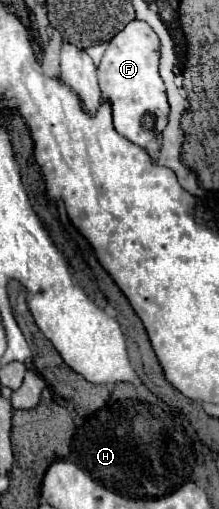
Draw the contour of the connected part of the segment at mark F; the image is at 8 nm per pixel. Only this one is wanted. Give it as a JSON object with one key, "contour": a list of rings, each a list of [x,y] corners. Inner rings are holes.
{"contour":[[[130,21],[110,43],[98,65],[98,81],[104,99],[112,107],[114,127],[120,135],[132,143],[146,147],[154,137],[158,137],[164,121],[168,119],[168,101],[164,81],[158,73],[160,61],[160,39],[154,29],[144,21]],[[150,115],[154,125],[148,129],[144,117]]]}

